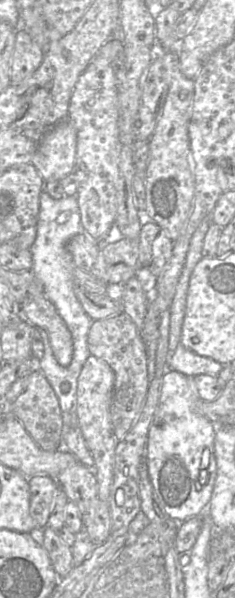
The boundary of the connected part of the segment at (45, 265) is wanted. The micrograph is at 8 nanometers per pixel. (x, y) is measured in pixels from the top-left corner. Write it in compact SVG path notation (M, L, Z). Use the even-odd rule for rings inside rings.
M44 184L40 194L37 236L30 247L33 258L31 271L34 273L36 279L42 284L44 295L54 304L72 334L73 357L68 366L61 366L53 354L47 331L41 328L44 355L37 362L35 369L40 369L45 375L59 400L61 411L64 414L76 411L78 378L86 360L91 355L88 347L88 335L94 320L85 312L81 302L75 294L73 270L77 266L73 261L71 253L67 249L69 240L82 232L85 232L85 230L81 222L81 214L76 195L65 195L61 199L54 199L46 192ZM65 211L70 213L70 217L66 222L59 224L57 222L57 217ZM63 382L69 382L71 385L68 393L63 393L61 391L60 386Z

